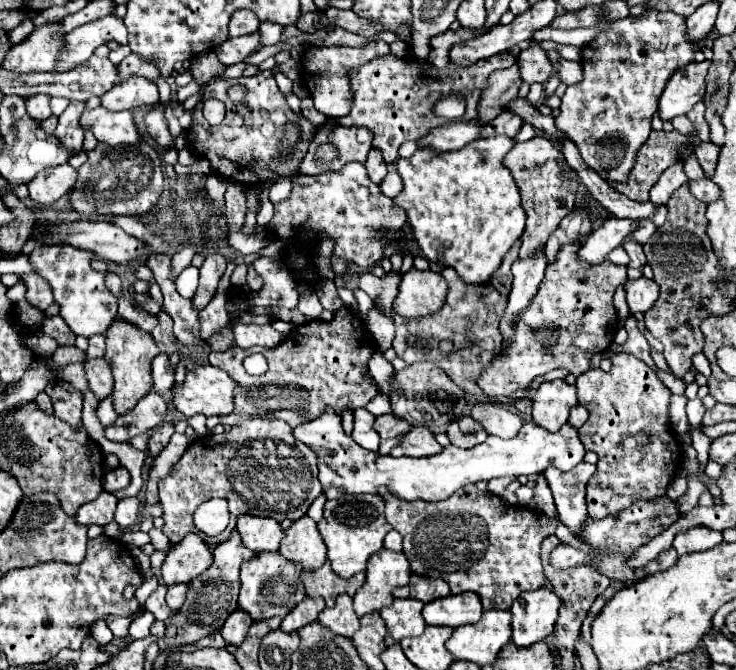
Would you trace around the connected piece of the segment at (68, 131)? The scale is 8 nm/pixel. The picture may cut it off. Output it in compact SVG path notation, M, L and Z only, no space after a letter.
M70 102L52 134L68 152L78 152L82 148L84 132L78 124L78 116L84 112L84 108L86 108L84 102Z

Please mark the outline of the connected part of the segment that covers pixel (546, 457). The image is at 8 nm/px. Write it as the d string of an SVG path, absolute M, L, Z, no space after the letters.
M326 408L322 416L300 424L294 428L294 438L304 442L318 458L318 478L322 482L326 498L340 498L344 494L366 494L376 492L378 486L388 486L398 498L404 500L426 500L438 502L446 500L454 490L474 484L478 480L492 480L498 476L528 476L540 474L548 466L558 470L570 470L578 462L582 462L586 450L578 440L576 428L570 424L562 426L558 432L546 432L538 428L538 424L524 424L520 434L514 440L504 440L498 436L488 436L484 444L478 444L470 450L448 446L440 454L424 456L424 458L394 458L394 456L378 456L362 446L358 446L350 436L344 434L340 414L332 408Z

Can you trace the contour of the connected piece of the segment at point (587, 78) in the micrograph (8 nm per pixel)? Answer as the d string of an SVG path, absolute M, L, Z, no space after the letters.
M644 12L644 14L631 17L627 16L622 18L622 20L616 20L616 22L608 22L610 24L610 28L608 30L602 30L602 32L598 32L598 36L590 42L590 44L586 44L584 48L582 48L582 66L584 78L581 82L569 85L562 96L562 106L560 106L560 114L556 116L556 126L572 140L572 142L576 142L576 146L578 146L578 150L580 150L580 156L582 156L582 160L586 162L586 166L588 168L592 168L600 178L604 178L604 180L610 180L610 182L622 182L622 184L626 184L626 180L628 180L628 174L630 174L630 170L634 168L634 162L636 162L636 154L638 154L638 148L646 142L646 138L648 138L648 134L650 134L650 120L652 120L652 116L656 114L656 110L658 110L658 100L660 100L660 96L662 96L662 90L664 90L664 86L666 86L666 82L670 80L670 76L676 72L676 70L680 70L680 68L684 68L686 64L690 64L692 62L692 56L694 56L694 52L698 50L698 48L704 48L704 44L706 42L702 42L702 44L686 44L686 20L682 18L682 16L678 16L678 14L674 14L674 12Z

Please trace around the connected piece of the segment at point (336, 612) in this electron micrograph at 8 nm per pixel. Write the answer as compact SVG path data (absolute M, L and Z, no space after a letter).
M348 594L338 596L336 604L332 608L326 608L318 616L318 622L346 638L352 638L352 634L360 628L360 620L358 620L356 612L352 610L352 598Z

